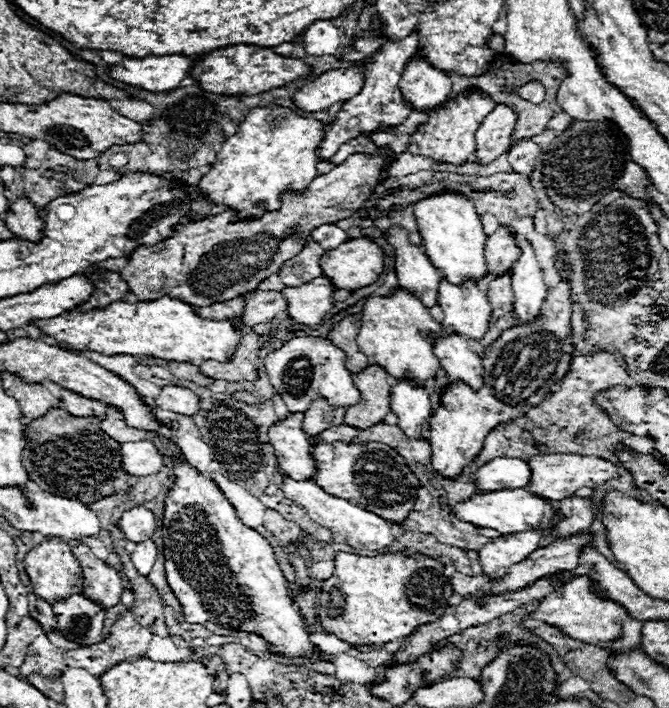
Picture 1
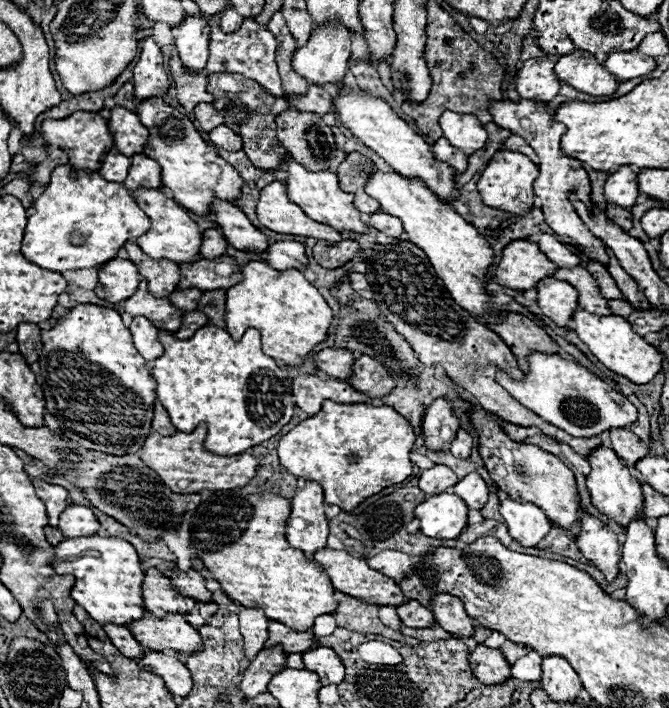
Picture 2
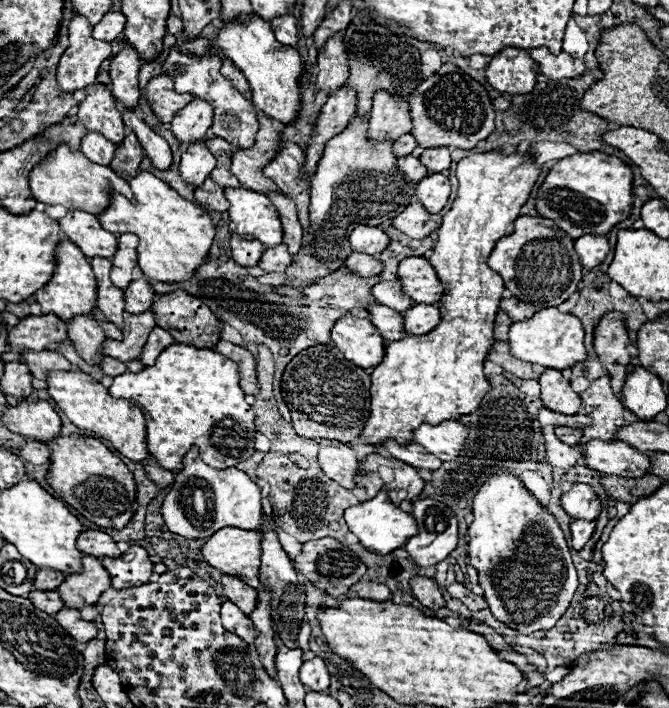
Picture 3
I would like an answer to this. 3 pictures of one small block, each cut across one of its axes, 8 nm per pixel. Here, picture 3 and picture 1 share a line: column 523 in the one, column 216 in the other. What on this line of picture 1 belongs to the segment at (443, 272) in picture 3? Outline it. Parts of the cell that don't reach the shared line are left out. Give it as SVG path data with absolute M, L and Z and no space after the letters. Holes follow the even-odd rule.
M282 106L254 108L240 122L238 132L220 144L216 162L210 166L210 172L202 176L198 184L198 192L206 196L210 202L214 202L216 206L228 206L230 210L238 212L232 222L260 218L262 214L280 208L280 196L286 190L304 190L318 176L316 146L322 138L324 138L322 124L314 118L302 118L294 114L290 108L282 108Z

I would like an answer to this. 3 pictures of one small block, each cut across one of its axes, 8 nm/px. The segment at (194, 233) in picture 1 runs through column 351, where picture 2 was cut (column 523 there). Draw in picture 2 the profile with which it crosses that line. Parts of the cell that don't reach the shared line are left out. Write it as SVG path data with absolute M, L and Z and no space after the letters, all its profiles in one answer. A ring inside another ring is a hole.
M498 150L494 154L494 158L482 170L482 176L478 180L478 192L480 192L482 202L486 206L496 208L496 210L504 210L504 212L510 212L510 214L516 214L516 216L524 216L534 206L532 184L538 178L538 174L540 174L540 170L536 168L536 164L532 164L522 154L512 154L512 152Z

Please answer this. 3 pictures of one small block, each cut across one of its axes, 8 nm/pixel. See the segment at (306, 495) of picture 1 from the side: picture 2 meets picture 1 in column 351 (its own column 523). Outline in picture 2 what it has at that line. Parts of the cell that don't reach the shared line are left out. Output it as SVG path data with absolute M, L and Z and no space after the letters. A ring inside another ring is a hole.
M500 492L500 514L512 538L516 538L522 546L534 548L544 534L550 530L548 516L530 502L516 502L508 494Z

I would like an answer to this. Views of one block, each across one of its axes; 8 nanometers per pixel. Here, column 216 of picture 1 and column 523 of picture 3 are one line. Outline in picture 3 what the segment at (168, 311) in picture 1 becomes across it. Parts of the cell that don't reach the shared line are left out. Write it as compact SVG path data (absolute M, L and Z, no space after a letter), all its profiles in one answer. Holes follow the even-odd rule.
M542 308L532 318L514 322L510 326L508 342L510 342L510 352L516 358L524 362L540 364L544 368L554 368L554 370L574 368L576 364L588 358L586 346L584 346L582 322L572 314L562 314L558 308Z

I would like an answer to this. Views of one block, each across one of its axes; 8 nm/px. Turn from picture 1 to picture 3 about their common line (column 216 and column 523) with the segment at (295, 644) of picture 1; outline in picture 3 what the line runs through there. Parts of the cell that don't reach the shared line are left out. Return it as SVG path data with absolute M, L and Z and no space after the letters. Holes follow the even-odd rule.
M500 472L488 478L488 482L478 490L474 498L474 522L470 524L468 534L470 564L480 572L478 582L484 590L484 598L490 604L494 618L504 622L512 630L518 630L520 634L550 630L562 618L562 614L570 606L572 594L578 588L570 550L554 516L534 496L528 494L528 490L516 480L516 476Z

